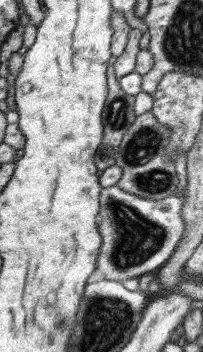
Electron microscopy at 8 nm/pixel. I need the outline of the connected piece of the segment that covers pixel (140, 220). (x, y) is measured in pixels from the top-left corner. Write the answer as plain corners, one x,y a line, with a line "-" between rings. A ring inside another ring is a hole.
117,184
101,190
98,231
102,247
89,283
110,280
124,282
157,271
179,246
184,233
183,198
174,194
162,200
148,200
122,190

